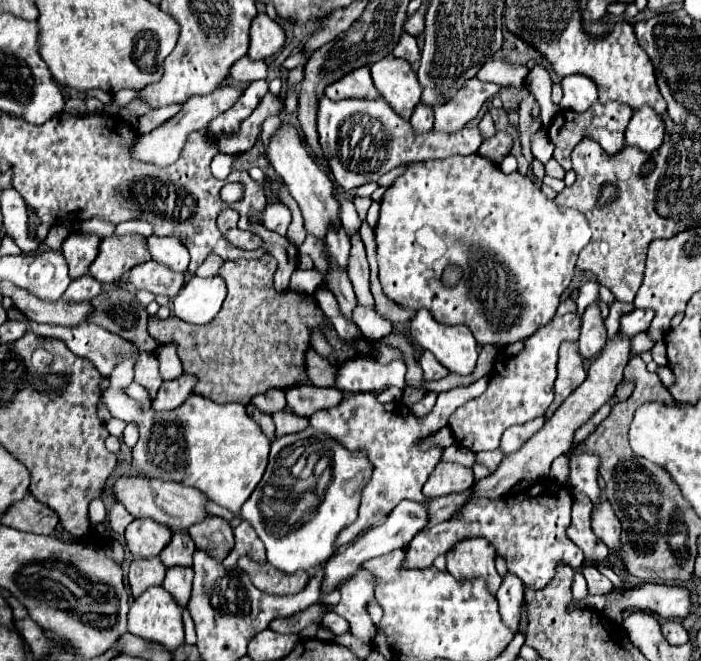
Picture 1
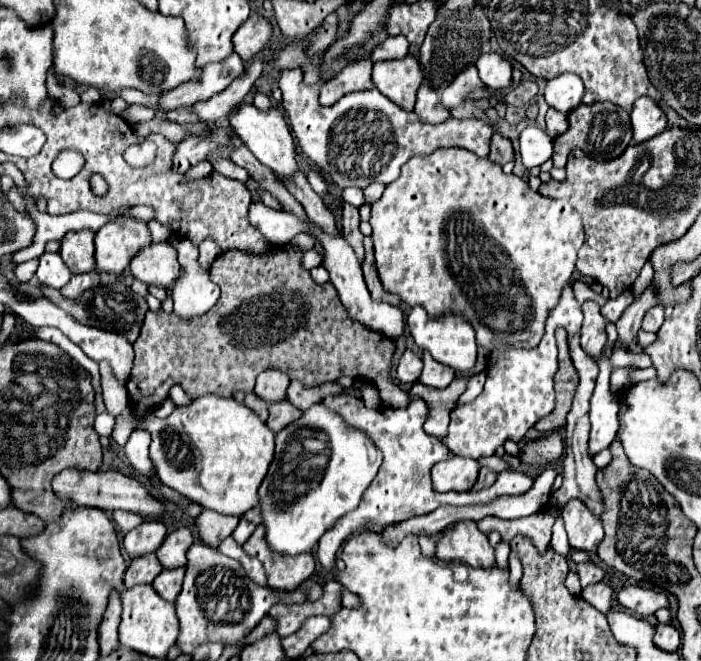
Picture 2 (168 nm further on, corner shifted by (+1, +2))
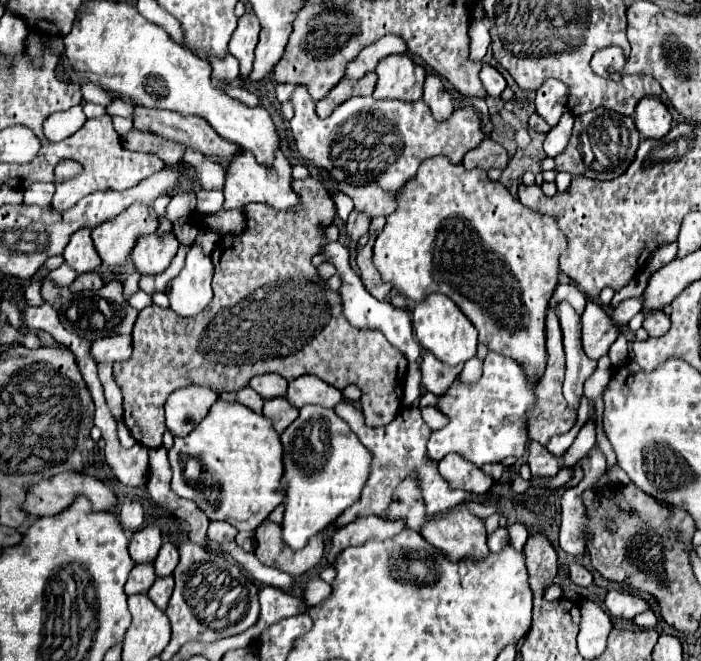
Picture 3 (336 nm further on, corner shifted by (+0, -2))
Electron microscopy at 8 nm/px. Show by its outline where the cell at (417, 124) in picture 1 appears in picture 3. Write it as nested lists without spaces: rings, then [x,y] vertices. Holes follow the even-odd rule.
[[[434,72],[426,74],[426,82],[424,82],[424,102],[430,106],[432,116],[436,120],[448,120],[450,114],[454,112],[454,104],[452,104],[452,96],[446,88],[446,84],[442,82],[442,78]]]

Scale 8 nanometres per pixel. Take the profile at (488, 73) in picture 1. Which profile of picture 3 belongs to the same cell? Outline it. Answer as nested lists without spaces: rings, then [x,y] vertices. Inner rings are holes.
[[[488,64],[482,66],[482,70],[480,70],[480,80],[482,80],[482,84],[484,84],[486,94],[492,96],[492,98],[500,96],[500,94],[504,92],[504,88],[506,88],[504,76],[502,76],[496,68],[492,68],[492,66],[488,66]]]

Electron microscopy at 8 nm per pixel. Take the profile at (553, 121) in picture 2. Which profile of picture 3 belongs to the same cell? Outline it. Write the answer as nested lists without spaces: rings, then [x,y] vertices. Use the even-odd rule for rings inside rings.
[[[564,112],[558,126],[552,128],[548,134],[546,134],[546,140],[544,140],[544,152],[546,156],[554,158],[558,152],[562,152],[568,144],[568,136],[570,136],[570,130],[574,126],[574,116],[570,112]]]

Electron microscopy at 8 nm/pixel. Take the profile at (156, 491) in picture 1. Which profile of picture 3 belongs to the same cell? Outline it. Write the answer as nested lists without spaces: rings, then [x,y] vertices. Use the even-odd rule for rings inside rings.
[[[62,472],[62,474],[56,474],[54,478],[50,478],[50,482],[42,480],[34,486],[28,488],[26,492],[26,500],[22,502],[22,510],[30,516],[52,516],[52,514],[60,514],[64,508],[68,508],[72,504],[72,500],[78,496],[78,494],[84,494],[90,502],[92,502],[92,508],[94,510],[110,510],[114,504],[116,504],[116,496],[114,492],[100,480],[88,476],[88,474],[82,474],[82,472]]]

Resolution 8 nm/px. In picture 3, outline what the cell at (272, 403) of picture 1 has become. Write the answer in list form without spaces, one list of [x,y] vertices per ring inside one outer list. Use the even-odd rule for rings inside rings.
[[[262,374],[250,380],[250,388],[256,390],[264,400],[270,400],[270,398],[284,396],[288,382],[278,374]]]

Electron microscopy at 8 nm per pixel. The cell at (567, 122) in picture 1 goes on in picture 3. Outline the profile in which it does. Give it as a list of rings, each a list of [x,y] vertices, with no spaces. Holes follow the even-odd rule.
[[[596,108],[582,116],[576,116],[570,142],[562,154],[558,154],[556,170],[572,176],[586,176],[592,180],[612,180],[622,176],[636,156],[640,134],[632,116],[622,116],[608,108]]]

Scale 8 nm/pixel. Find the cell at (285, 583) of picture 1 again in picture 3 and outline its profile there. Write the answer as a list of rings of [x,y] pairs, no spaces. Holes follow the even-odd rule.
[[[270,520],[262,522],[256,530],[256,558],[264,566],[278,568],[292,578],[302,576],[304,572],[318,566],[324,556],[324,538],[316,534],[302,550],[290,550],[286,542],[282,542],[282,528]]]

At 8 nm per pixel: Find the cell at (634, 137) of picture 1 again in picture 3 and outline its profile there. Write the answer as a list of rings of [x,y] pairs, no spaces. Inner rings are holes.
[[[646,96],[636,106],[634,122],[642,136],[658,140],[668,134],[672,116],[670,116],[666,104],[658,96]]]

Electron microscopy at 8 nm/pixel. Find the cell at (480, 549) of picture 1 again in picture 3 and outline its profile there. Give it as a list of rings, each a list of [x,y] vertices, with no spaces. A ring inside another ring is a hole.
[[[460,502],[458,506],[454,506],[452,510],[448,512],[440,512],[440,514],[434,514],[434,516],[426,516],[426,522],[422,524],[422,530],[420,530],[422,538],[440,548],[442,552],[446,552],[446,556],[450,556],[452,562],[458,562],[462,558],[484,558],[490,554],[488,546],[486,546],[486,528],[484,528],[484,520],[480,520],[478,516],[470,514],[466,504]]]

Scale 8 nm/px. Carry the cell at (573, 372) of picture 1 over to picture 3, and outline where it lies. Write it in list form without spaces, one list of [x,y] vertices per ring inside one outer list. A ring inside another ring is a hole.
[[[550,308],[546,314],[546,350],[548,350],[546,372],[534,388],[536,402],[534,402],[534,410],[530,410],[530,438],[540,444],[546,444],[552,437],[567,433],[576,422],[576,412],[566,406],[566,400],[562,396],[562,380],[564,380],[564,368],[566,368],[564,366],[562,330],[560,330],[560,322],[558,322],[556,312]]]

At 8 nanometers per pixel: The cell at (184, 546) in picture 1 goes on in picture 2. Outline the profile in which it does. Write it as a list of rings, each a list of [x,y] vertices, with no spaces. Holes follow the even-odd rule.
[[[177,528],[175,532],[167,534],[161,548],[157,550],[157,558],[163,568],[179,568],[187,564],[187,550],[193,544],[193,534],[189,528]]]

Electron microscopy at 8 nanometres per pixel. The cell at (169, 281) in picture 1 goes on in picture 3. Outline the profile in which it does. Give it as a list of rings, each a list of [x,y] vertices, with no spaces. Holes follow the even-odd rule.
[[[154,232],[138,238],[132,250],[132,260],[140,274],[160,274],[170,266],[172,258],[176,256],[176,250],[178,240],[174,238],[172,232],[166,234]]]

